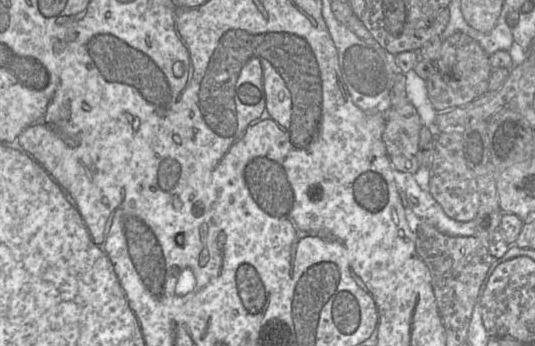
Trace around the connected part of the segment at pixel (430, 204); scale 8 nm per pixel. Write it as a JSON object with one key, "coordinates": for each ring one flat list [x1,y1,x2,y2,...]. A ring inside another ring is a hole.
{"coordinates":[[406,173,404,187,409,207,420,220,432,224,449,236,475,236,475,221,460,222,447,216,430,192,420,188,414,174]]}

